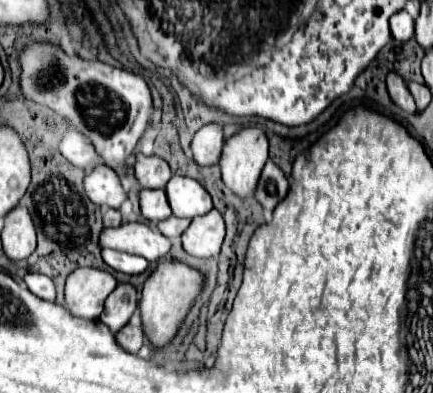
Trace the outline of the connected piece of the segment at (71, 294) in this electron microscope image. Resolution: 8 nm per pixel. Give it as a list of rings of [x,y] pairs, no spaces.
[[[76,269],[66,279],[66,303],[64,307],[82,319],[98,319],[106,297],[114,291],[118,281],[112,273],[102,269]]]

